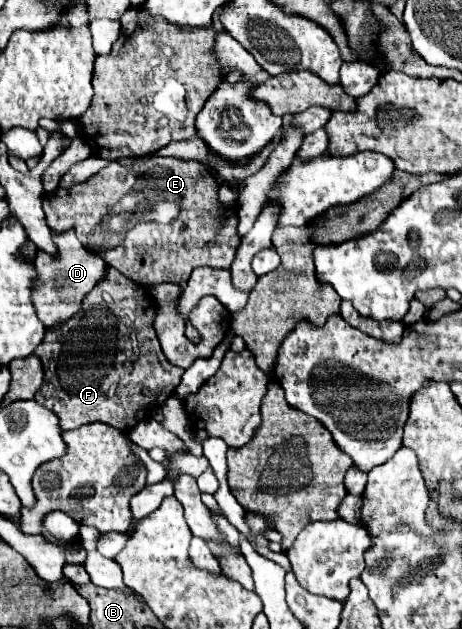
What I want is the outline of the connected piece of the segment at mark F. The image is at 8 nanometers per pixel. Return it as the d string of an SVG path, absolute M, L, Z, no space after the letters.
M107 268L107 280L101 280L83 300L83 312L73 316L73 320L67 320L67 324L45 332L43 344L35 350L35 356L43 362L45 380L33 400L57 414L63 432L91 422L105 422L117 430L131 430L137 422L151 418L175 392L183 376L183 368L167 364L155 336L153 318L155 302L147 296L147 290L141 290L117 270Z

